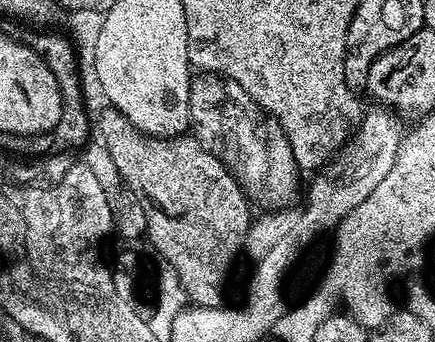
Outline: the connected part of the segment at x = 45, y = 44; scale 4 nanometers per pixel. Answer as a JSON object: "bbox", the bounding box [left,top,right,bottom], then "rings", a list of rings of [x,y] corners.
{"bbox":[22,31,94,153],"rings":[[[28,31],[22,36],[22,42],[43,61],[46,69],[50,69],[50,73],[54,73],[54,81],[58,85],[62,113],[58,113],[58,125],[54,125],[54,129],[50,133],[52,151],[72,153],[68,151],[76,151],[79,147],[79,151],[87,148],[90,143],[88,134],[93,134],[94,123],[91,118],[88,120],[88,107],[84,104],[84,87],[80,84],[82,70],[80,63],[77,62],[77,48],[74,46],[73,40],[67,34],[64,36],[51,35],[48,31]]]}

